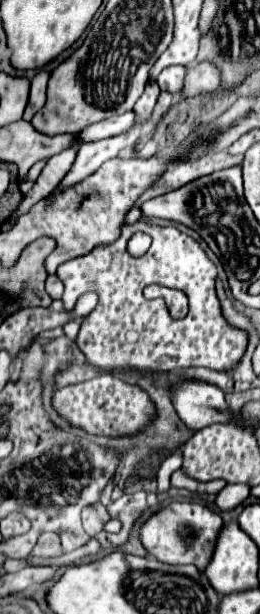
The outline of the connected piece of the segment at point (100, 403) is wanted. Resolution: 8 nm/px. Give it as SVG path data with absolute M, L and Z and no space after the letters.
M108 372L91 380L57 390L53 404L57 412L63 418L67 418L73 426L81 426L89 434L111 436L111 438L131 436L155 416L155 408L143 390L135 386L125 386L125 382L110 377Z

